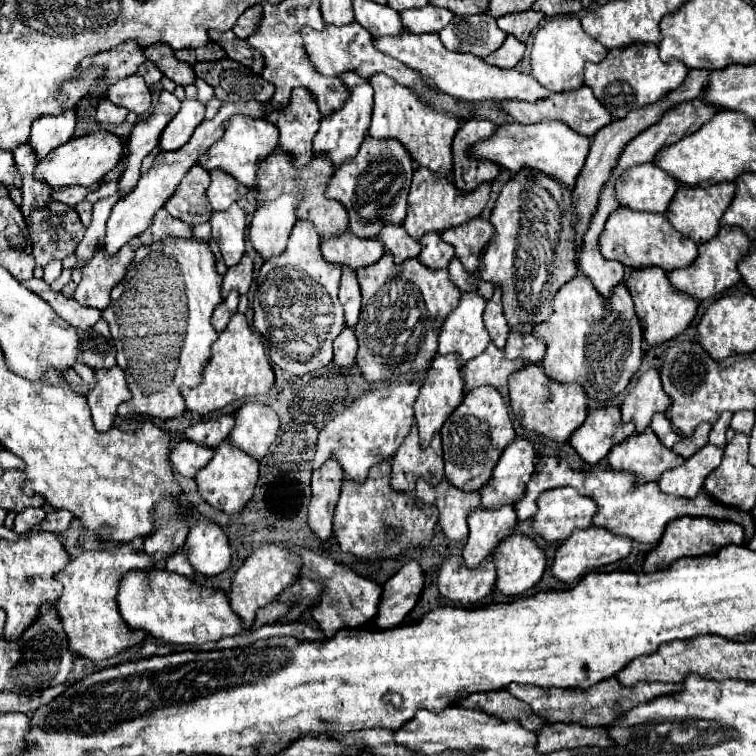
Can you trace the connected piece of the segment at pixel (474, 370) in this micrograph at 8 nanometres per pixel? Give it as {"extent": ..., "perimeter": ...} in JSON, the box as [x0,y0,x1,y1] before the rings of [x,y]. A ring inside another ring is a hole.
{"extent":[462,343,524,393],"perimeter":[[[490,343],[482,355],[478,355],[476,359],[468,361],[462,367],[464,393],[468,393],[480,385],[490,385],[490,387],[500,389],[506,385],[506,381],[512,373],[522,369],[520,365],[524,365],[524,363],[520,363],[520,359],[516,359],[516,361],[504,359],[504,351],[498,349],[494,343]]]}

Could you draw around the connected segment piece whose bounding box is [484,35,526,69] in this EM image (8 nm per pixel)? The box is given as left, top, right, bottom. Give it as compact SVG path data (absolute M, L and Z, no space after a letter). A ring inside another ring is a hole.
M508 35L504 45L496 53L484 57L484 61L490 65L496 65L496 67L502 67L502 69L512 69L522 59L524 51L526 51L526 45L522 41L518 41L514 35Z

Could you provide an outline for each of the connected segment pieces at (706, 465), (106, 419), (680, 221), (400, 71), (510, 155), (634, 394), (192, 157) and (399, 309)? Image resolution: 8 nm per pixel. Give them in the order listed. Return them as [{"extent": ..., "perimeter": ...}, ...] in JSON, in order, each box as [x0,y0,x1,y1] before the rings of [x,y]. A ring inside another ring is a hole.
[{"extent":[658,445,724,499],"perimeter":[[[706,445],[696,455],[692,455],[692,459],[686,459],[680,467],[666,471],[658,479],[660,491],[674,497],[694,499],[702,491],[704,479],[720,465],[722,453],[724,451],[720,447]]]},{"extent":[86,365,132,431],"perimeter":[[[118,365],[96,371],[96,387],[86,395],[86,399],[96,431],[108,431],[114,425],[118,405],[132,399],[124,371]]]},{"extent":[666,183,736,243],"perimeter":[[[716,183],[716,185],[710,185],[706,189],[698,189],[698,187],[680,187],[670,205],[668,205],[668,211],[666,211],[666,217],[668,221],[672,223],[672,227],[682,233],[684,237],[692,239],[694,243],[706,243],[708,239],[712,239],[720,227],[720,217],[724,215],[724,211],[728,209],[728,205],[732,203],[732,197],[734,197],[734,191],[736,191],[736,185],[734,183]]]},{"extent":[302,23,474,121],"perimeter":[[[350,23],[348,27],[332,27],[332,25],[326,25],[322,31],[314,31],[310,27],[304,27],[302,31],[302,37],[304,37],[304,43],[306,43],[306,51],[308,51],[308,57],[312,59],[314,67],[326,75],[326,77],[340,77],[342,73],[346,71],[354,71],[358,73],[362,79],[370,81],[374,75],[378,73],[384,73],[392,79],[396,79],[396,83],[412,89],[414,93],[418,95],[424,95],[430,103],[436,103],[436,105],[442,105],[444,109],[448,109],[448,113],[452,117],[456,117],[458,121],[468,121],[472,119],[472,111],[474,111],[474,103],[468,103],[468,101],[456,101],[452,99],[450,95],[446,95],[444,91],[438,91],[438,89],[432,89],[424,83],[424,79],[412,71],[410,67],[406,67],[404,63],[392,59],[392,57],[386,57],[384,53],[380,53],[376,47],[374,47],[374,37],[370,35],[370,31],[366,31],[360,23]]]},{"extent":[468,119,590,187],"perimeter":[[[542,119],[540,123],[534,123],[534,125],[520,125],[520,123],[500,125],[500,127],[496,127],[496,131],[490,137],[474,143],[468,149],[468,155],[472,159],[484,159],[484,161],[498,163],[500,167],[504,167],[512,173],[518,173],[520,169],[530,167],[530,169],[542,171],[542,173],[550,175],[552,179],[572,187],[576,183],[576,175],[584,167],[588,149],[590,149],[588,137],[572,131],[564,123]]]},{"extent":[620,369,672,433],"perimeter":[[[656,369],[646,371],[634,385],[628,387],[624,403],[620,407],[622,419],[636,425],[636,433],[642,433],[654,413],[664,413],[672,405],[672,399],[662,389],[660,375]]]},{"extent":[104,103,262,257],"perimeter":[[[224,103],[222,109],[216,113],[216,117],[212,121],[202,121],[200,127],[194,131],[192,139],[176,149],[176,151],[160,151],[158,157],[154,159],[152,167],[140,177],[136,189],[126,197],[126,199],[120,199],[114,207],[112,207],[112,215],[106,223],[106,239],[104,239],[104,251],[108,257],[116,255],[126,243],[130,243],[132,239],[140,237],[150,225],[152,225],[152,219],[156,215],[158,209],[164,207],[164,203],[174,195],[174,191],[178,189],[182,177],[188,173],[188,169],[192,165],[196,165],[198,157],[204,155],[204,151],[208,151],[210,145],[214,145],[222,133],[224,133],[224,121],[228,121],[232,115],[236,113],[242,113],[242,115],[250,115],[250,117],[262,117],[262,103]]]},{"extent":[354,225,462,383],"perimeter":[[[384,225],[378,241],[392,255],[386,253],[372,267],[364,267],[364,271],[356,273],[362,291],[362,313],[358,325],[354,327],[360,345],[356,365],[368,383],[406,379],[400,375],[416,377],[426,371],[438,349],[438,319],[442,325],[444,319],[456,309],[462,295],[458,287],[450,283],[446,269],[428,271],[428,267],[424,267],[418,259],[410,259],[420,255],[420,243],[416,243],[402,225]]]}]

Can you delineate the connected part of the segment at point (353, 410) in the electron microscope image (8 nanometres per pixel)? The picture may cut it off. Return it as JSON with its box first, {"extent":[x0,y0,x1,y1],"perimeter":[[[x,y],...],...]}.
{"extent":[314,381,420,483],"perimeter":[[[392,381],[384,383],[382,389],[366,391],[342,413],[334,415],[330,423],[318,435],[318,447],[314,457],[314,469],[322,467],[326,459],[336,459],[344,469],[346,479],[356,483],[366,481],[372,465],[392,459],[402,441],[408,437],[414,423],[414,401],[420,385],[416,381]]]}

